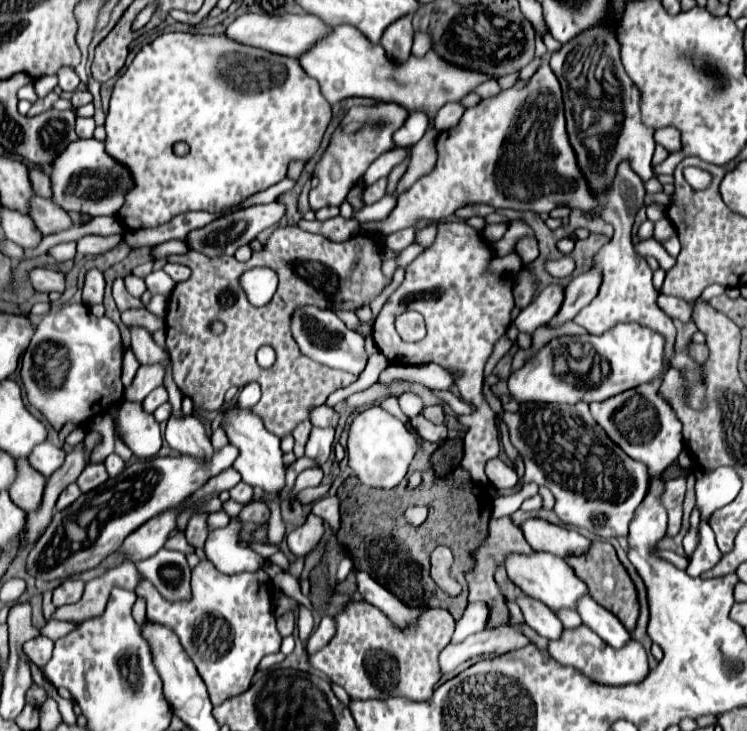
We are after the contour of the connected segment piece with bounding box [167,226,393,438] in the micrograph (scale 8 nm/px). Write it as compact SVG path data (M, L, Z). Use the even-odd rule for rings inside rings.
M277 226L275 232L267 238L263 250L253 252L251 260L245 264L233 264L233 256L205 260L205 256L201 256L199 252L171 256L169 258L171 262L185 264L193 272L191 278L185 282L179 282L171 294L171 310L167 314L167 350L173 356L173 380L179 386L179 390L185 392L193 400L195 412L197 410L207 410L207 412L219 410L223 404L225 392L231 386L243 388L245 384L255 380L261 384L263 396L251 408L251 412L255 412L263 420L263 424L269 432L283 438L283 436L291 434L297 424L309 420L311 410L315 406L325 404L325 400L331 392L355 382L357 374L343 372L343 370L329 370L329 368L317 364L315 360L311 360L309 356L301 354L301 350L297 348L297 342L291 336L291 318L299 306L317 306L317 308L325 308L331 312L337 312L337 310L357 312L359 308L369 306L393 280L391 276L385 276L381 270L381 248L383 246L381 246L379 238L371 236L371 234L357 234L345 242L333 242L333 240L325 238L323 234L311 234L297 226L285 226L285 228ZM255 266L269 266L279 274L277 292L275 292L273 300L263 308L249 304L245 292L239 286L241 272L245 268L255 268ZM217 320L225 324L225 332L221 336L213 334L209 328L209 324L217 322ZM263 344L273 346L273 350L277 352L277 360L271 368L261 368L255 360L255 352Z

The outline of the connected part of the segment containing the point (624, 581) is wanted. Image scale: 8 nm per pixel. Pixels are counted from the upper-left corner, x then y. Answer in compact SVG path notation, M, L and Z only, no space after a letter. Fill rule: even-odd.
M593 542L593 548L589 548L589 552L585 552L585 556L573 556L567 560L567 564L575 570L575 574L587 584L591 598L595 602L599 602L603 608L607 608L609 612L613 612L623 626L633 632L637 626L637 618L639 618L639 600L637 600L637 588L633 584L633 580L629 578L625 566L619 562L615 548L609 542Z

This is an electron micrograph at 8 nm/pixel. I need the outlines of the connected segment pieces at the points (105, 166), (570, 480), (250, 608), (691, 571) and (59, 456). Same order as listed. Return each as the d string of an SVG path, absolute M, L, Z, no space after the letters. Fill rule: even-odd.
M95 138L77 140L69 144L69 148L65 148L61 156L57 156L57 164L53 164L51 178L53 178L53 202L55 204L59 204L67 212L81 212L81 214L85 212L93 218L95 216L115 216L125 206L125 194L135 186L129 168L117 162L113 156L109 156L105 150L105 142L99 142Z
M529 402L521 404L519 412L505 412L503 422L509 428L511 444L525 460L523 486L535 482L537 486L545 486L555 496L555 514L571 526L587 528L589 532L601 538L617 538L629 534L629 522L635 516L637 506L643 502L645 492L649 490L649 472L647 466L631 460L617 444L613 444L603 428L591 418L589 406L585 402L579 404L539 404Z
M205 558L193 568L189 600L165 600L147 578L141 578L135 592L147 602L147 620L159 622L179 636L185 652L191 656L207 684L211 703L217 706L225 698L245 692L251 686L251 678L261 658L279 652L281 648L281 634L271 610L273 598L269 586L273 586L271 578L263 570L227 576Z
M701 520L699 522L699 544L695 548L695 552L689 558L689 566L687 566L687 574L689 576L699 576L701 572L707 572L709 568L713 568L713 564L717 564L721 560L721 552L715 544L715 536L711 526Z
M45 442L39 444L31 454L29 454L29 464L41 472L43 476L51 476L57 468L61 468L61 464L65 462L65 450L55 446L53 442Z

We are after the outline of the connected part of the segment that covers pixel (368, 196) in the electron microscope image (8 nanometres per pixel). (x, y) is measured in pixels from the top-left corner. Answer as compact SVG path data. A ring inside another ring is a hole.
M383 176L383 178L379 178L375 184L367 186L367 188L363 190L363 194L361 194L361 202L363 202L363 204L375 204L375 198L385 196L385 192L387 192L387 176Z

